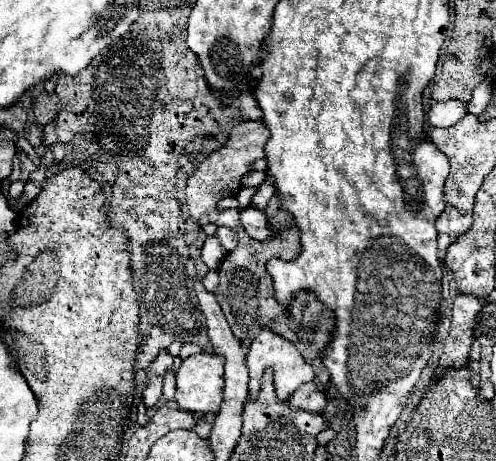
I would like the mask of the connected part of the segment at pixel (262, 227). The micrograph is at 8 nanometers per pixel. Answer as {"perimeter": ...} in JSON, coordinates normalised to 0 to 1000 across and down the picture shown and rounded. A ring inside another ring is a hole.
{"perimeter":[[[494,451],[486,456],[486,490],[494,495],[498,508],[506,508],[506,516],[514,521],[530,521],[530,516],[546,516],[546,499],[534,473],[534,460],[514,456],[514,451]]]}

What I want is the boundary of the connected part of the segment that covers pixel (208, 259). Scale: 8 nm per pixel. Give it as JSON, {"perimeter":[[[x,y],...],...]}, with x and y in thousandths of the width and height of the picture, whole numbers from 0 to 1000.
{"perimeter":[[[433,512],[417,516],[413,529],[409,529],[409,538],[405,538],[405,560],[409,560],[409,568],[417,573],[421,586],[438,586],[442,568],[450,568],[454,551],[458,547],[450,542],[450,534],[442,529],[442,521]]]}

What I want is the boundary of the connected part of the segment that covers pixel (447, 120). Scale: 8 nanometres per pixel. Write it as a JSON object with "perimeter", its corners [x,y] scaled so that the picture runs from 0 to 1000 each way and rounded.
{"perimeter":[[[929,217],[877,221],[865,239],[865,265],[885,278],[905,278],[921,269],[942,247],[942,226]]]}

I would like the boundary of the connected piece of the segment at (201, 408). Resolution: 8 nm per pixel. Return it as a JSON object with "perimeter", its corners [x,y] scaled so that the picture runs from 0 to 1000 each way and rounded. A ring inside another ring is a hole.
{"perimeter":[[[393,768],[365,785],[357,807],[353,872],[381,894],[442,894],[450,868],[450,777],[433,768]]]}

